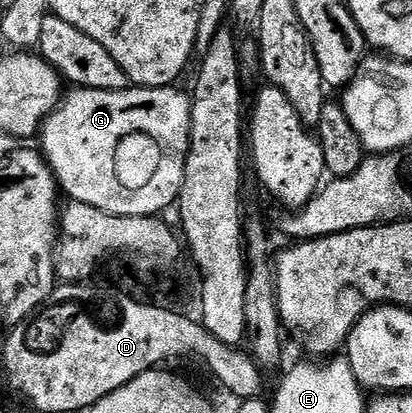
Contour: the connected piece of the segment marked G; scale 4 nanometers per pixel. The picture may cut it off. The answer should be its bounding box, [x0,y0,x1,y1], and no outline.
[40,87,190,217]

